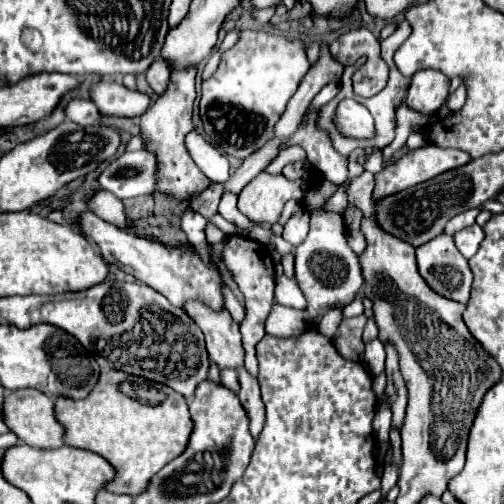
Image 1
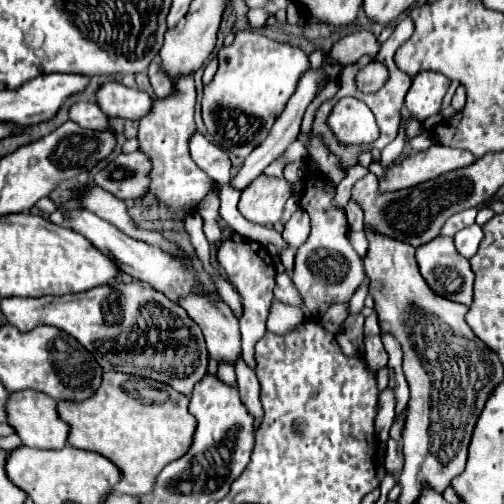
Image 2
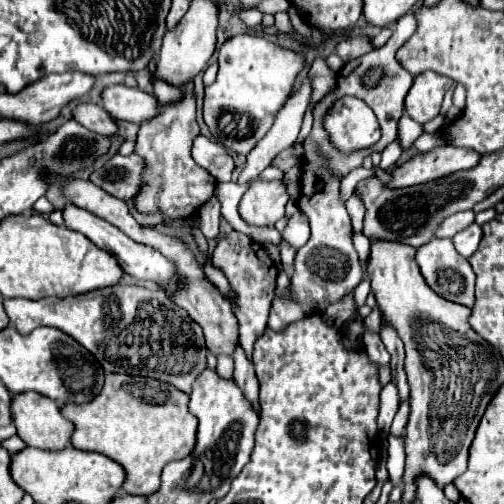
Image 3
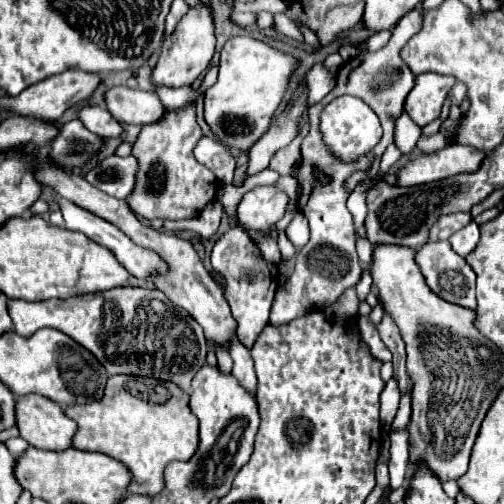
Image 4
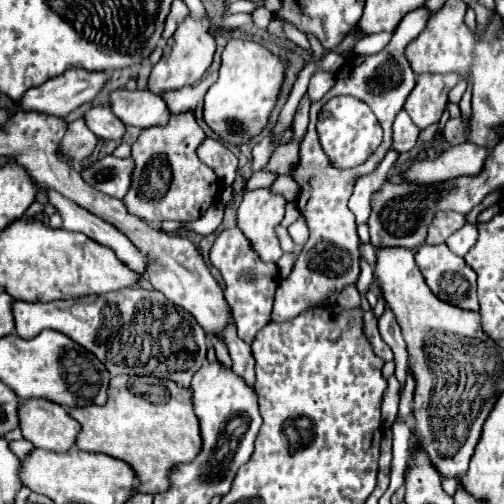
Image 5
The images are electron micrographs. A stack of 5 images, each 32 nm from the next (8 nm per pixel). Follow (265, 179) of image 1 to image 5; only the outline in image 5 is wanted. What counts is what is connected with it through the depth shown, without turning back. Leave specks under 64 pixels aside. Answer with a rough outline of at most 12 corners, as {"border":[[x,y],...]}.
{"border":[[248,190],[236,226],[264,262],[284,254],[282,196]]}

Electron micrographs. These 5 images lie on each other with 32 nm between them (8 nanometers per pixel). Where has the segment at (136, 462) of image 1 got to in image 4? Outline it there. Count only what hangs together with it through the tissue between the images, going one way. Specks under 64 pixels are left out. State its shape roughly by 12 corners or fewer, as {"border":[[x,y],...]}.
{"border":[[112,376],[102,402],[68,406],[74,446],[132,472],[130,494],[164,490],[190,460],[190,394]]}

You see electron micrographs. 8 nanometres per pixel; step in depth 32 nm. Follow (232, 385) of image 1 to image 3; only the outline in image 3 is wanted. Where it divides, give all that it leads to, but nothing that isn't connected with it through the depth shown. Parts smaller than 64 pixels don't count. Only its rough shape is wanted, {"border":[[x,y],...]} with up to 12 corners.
{"border":[[218,356],[216,370],[222,378],[232,378],[232,358]]}

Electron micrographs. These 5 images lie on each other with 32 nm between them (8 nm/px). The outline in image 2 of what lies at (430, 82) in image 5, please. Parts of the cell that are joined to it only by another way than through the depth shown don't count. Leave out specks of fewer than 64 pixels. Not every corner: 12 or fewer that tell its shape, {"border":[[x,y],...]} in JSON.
{"border":[[420,72],[406,94],[406,108],[418,120],[440,112],[450,78]]}

